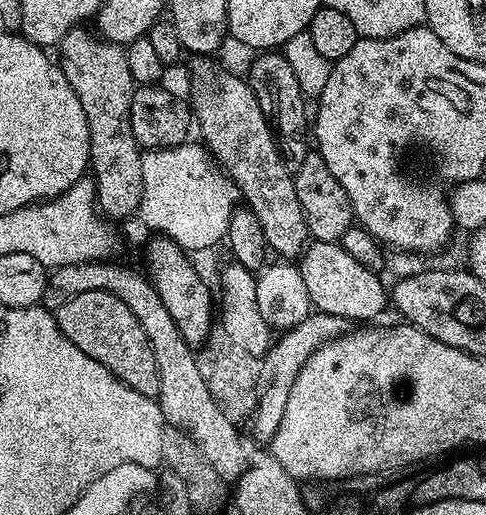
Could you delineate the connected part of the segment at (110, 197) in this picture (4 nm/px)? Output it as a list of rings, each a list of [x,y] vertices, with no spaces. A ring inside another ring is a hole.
[[[76,26],[67,31],[65,38],[60,40],[57,45],[57,51],[59,51],[57,63],[62,68],[65,78],[69,78],[69,86],[73,86],[73,94],[77,94],[77,98],[81,98],[81,106],[85,110],[85,118],[89,122],[89,134],[91,135],[89,172],[95,182],[97,207],[104,217],[120,222],[119,220],[125,219],[126,216],[134,217],[138,213],[139,203],[142,200],[141,162],[143,152],[133,134],[131,125],[131,103],[137,85],[133,74],[129,74],[126,47],[115,44],[112,40],[105,40],[90,27],[88,28],[87,26]]]

